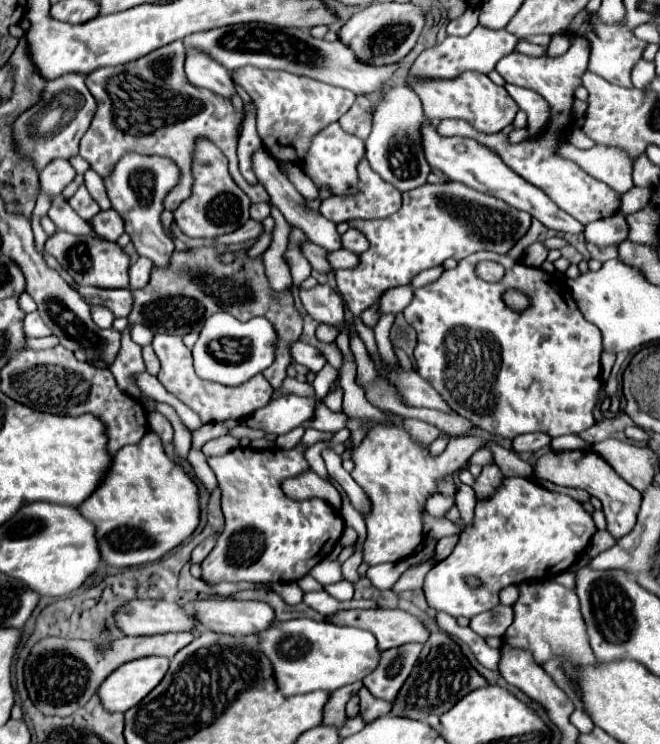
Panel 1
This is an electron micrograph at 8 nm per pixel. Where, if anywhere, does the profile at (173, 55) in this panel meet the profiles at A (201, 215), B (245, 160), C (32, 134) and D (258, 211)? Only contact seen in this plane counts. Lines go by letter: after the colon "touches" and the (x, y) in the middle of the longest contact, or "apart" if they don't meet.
A: touches (228, 170)
B: touches (238, 163)
C: touches (92, 115)
D: touches (260, 201)

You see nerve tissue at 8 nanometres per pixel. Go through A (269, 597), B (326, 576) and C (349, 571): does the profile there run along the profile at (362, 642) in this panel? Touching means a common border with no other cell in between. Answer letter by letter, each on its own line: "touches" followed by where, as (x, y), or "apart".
A: touches (298, 617)
B: apart
C: apart

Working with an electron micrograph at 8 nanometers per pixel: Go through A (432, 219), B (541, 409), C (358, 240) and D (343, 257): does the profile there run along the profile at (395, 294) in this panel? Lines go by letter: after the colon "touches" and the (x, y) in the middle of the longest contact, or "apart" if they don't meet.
A: touches (392, 287)
B: touches (409, 302)
C: apart
D: apart

